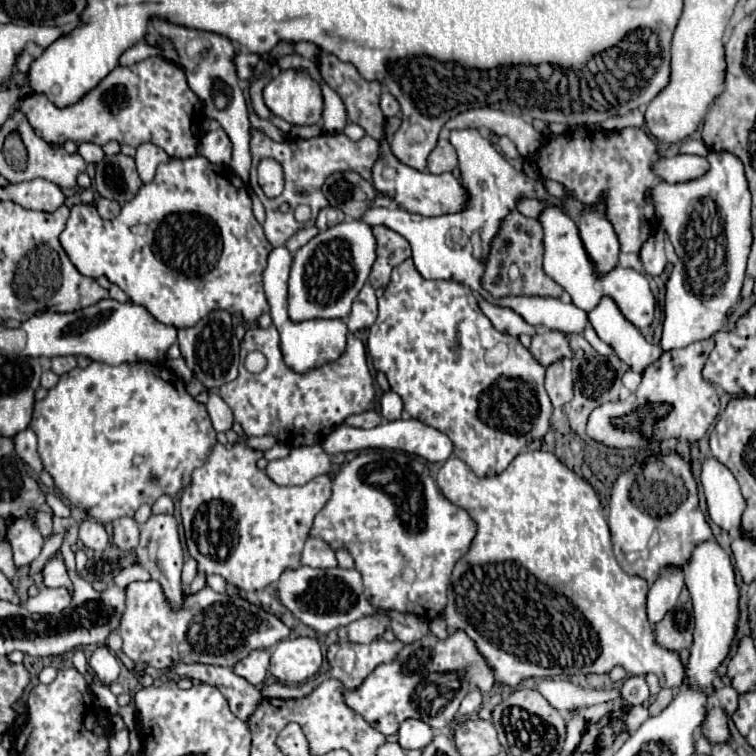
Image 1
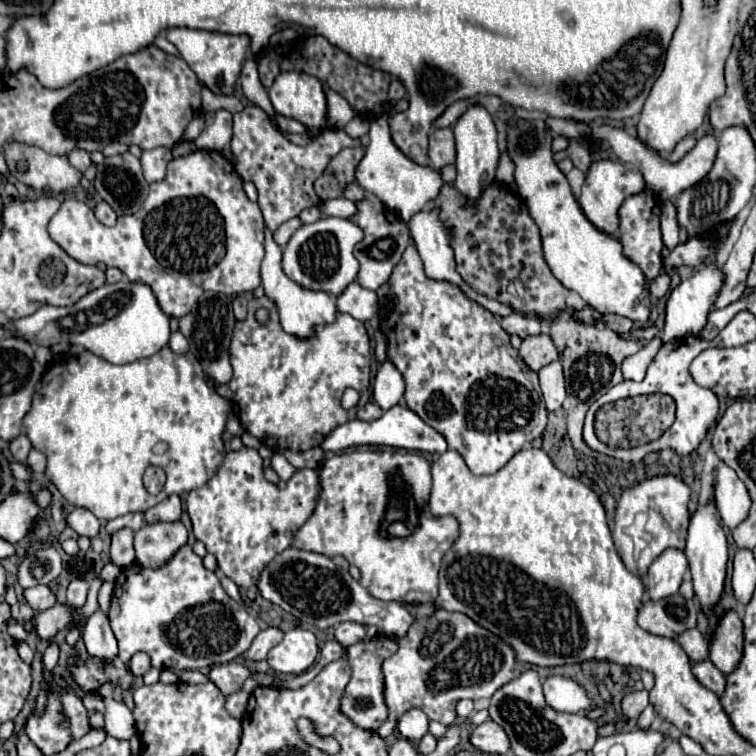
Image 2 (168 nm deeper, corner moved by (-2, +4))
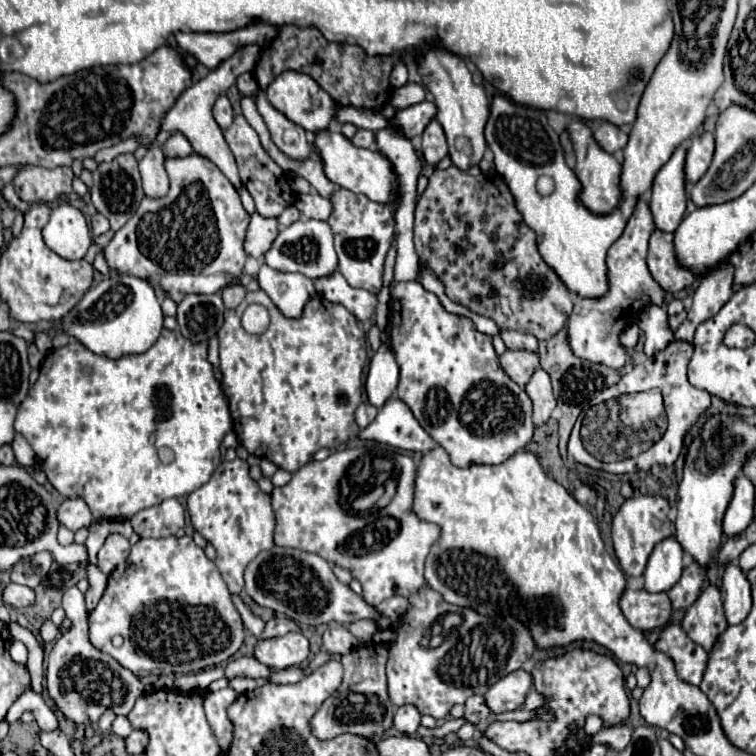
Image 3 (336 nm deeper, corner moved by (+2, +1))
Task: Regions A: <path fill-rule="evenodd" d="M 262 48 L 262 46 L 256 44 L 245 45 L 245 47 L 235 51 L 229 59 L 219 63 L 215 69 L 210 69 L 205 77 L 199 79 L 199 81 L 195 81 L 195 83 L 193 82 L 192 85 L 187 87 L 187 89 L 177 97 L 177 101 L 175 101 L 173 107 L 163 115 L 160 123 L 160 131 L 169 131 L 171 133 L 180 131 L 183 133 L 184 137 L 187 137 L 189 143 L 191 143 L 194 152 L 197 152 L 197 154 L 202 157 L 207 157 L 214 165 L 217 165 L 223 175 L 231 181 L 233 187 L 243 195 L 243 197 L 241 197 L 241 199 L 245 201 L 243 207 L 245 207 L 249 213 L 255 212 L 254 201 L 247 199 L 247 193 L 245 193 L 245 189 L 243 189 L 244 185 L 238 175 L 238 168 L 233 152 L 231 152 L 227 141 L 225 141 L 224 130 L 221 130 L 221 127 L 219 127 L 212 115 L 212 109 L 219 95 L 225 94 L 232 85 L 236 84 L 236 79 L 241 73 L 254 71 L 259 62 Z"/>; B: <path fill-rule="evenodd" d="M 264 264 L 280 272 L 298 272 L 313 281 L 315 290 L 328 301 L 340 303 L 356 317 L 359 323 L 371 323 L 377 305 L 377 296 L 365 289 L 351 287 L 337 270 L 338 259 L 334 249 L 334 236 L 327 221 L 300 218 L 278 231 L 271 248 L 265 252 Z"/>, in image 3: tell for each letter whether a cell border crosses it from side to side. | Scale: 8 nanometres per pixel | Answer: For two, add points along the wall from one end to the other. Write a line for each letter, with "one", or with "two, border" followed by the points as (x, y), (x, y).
A: one
B: two, border (336, 270), (329, 275), (317, 276), (312, 280)

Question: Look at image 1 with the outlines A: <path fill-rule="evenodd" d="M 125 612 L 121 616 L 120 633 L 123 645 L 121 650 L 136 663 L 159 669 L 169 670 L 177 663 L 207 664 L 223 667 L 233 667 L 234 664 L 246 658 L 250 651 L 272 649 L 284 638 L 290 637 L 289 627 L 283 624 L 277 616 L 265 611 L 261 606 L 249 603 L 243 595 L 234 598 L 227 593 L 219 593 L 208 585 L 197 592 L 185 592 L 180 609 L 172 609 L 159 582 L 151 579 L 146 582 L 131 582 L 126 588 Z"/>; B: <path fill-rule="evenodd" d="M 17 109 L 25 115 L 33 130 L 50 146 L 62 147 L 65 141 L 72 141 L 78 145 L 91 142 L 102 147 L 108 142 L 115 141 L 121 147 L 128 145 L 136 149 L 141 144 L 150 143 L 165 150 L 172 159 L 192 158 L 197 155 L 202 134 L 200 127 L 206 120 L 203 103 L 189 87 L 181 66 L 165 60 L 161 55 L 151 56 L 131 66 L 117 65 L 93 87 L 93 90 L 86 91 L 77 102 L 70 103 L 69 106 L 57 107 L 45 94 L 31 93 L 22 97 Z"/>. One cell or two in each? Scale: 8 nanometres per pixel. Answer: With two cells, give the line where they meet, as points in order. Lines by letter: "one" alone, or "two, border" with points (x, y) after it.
A: one
B: one

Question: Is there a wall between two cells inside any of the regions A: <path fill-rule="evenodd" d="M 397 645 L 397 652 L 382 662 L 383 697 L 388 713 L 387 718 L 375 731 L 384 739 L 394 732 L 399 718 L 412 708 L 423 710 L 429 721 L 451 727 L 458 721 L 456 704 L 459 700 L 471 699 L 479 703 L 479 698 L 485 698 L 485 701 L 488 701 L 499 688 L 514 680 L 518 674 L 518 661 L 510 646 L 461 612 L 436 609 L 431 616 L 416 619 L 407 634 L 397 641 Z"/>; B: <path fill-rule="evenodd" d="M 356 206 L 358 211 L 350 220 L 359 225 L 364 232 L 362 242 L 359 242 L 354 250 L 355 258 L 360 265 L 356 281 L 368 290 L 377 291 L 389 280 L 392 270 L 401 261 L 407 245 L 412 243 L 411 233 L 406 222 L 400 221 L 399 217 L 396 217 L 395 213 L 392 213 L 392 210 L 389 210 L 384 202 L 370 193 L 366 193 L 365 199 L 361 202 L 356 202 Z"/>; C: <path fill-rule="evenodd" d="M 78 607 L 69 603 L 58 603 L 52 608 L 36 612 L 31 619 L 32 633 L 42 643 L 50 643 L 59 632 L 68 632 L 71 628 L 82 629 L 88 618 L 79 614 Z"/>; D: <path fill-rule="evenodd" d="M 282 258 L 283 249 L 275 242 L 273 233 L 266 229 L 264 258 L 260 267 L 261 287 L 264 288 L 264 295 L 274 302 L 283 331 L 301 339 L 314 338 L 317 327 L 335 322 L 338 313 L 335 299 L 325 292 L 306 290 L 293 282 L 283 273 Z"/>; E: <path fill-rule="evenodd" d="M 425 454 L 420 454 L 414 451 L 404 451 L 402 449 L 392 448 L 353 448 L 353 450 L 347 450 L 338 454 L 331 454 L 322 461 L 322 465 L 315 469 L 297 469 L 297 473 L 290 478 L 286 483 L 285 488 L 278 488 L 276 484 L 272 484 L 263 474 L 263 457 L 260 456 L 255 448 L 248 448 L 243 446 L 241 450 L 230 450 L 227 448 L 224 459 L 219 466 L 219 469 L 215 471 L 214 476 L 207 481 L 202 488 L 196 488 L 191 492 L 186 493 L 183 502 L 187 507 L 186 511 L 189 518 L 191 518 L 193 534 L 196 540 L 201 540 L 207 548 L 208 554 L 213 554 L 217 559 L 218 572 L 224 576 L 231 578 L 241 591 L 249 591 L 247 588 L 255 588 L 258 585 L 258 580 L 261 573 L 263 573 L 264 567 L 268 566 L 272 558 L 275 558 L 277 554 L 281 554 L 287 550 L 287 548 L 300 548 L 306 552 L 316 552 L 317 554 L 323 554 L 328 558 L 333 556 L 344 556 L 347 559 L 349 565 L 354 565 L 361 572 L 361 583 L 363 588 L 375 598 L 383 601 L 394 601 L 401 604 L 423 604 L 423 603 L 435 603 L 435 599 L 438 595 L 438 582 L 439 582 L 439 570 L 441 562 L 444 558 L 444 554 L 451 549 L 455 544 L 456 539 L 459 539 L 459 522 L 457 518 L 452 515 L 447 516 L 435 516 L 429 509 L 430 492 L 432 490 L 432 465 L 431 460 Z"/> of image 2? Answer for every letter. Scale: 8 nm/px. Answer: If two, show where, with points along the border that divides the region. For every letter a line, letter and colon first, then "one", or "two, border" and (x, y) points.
A: one
B: one
C: one
D: one
E: two, border (319, 468), (318, 474), (321, 488), (318, 499), (310, 516), (294, 533), (294, 546)

